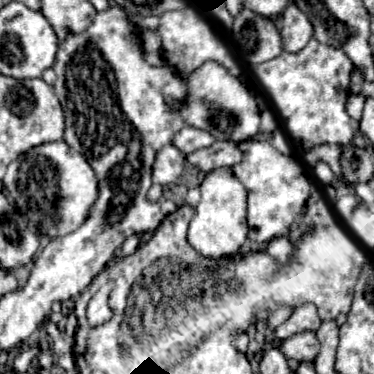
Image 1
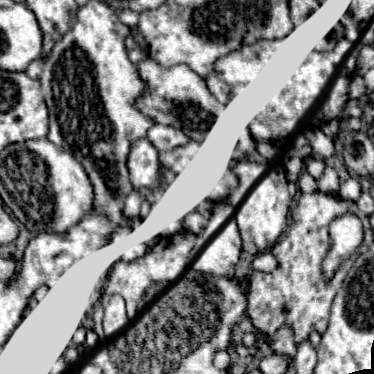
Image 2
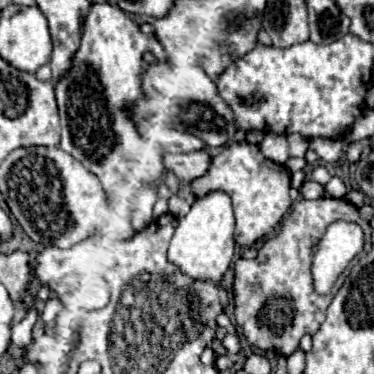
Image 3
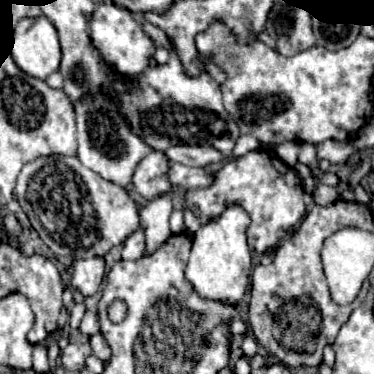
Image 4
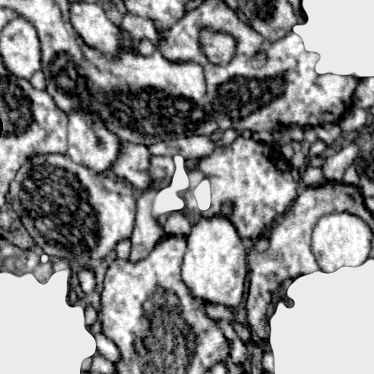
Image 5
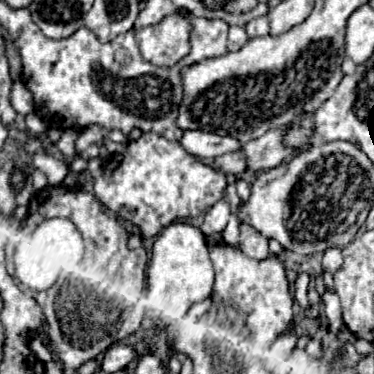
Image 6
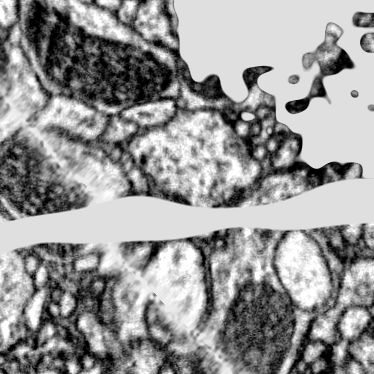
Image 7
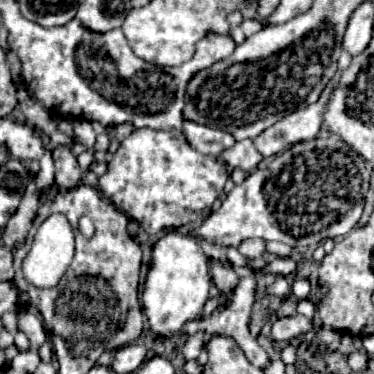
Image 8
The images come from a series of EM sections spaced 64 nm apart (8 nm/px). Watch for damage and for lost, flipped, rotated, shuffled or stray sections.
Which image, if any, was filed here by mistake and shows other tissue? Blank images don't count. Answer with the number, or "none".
none

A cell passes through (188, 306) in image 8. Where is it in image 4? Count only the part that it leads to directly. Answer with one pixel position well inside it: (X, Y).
(219, 263)

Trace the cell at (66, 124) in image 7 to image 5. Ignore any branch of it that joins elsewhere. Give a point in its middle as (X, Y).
(135, 165)

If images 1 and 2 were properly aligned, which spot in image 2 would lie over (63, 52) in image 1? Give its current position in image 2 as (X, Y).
(50, 49)

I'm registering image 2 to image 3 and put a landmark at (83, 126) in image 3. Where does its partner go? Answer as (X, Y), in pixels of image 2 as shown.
(73, 116)

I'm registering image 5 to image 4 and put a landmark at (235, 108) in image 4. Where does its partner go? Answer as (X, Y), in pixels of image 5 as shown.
(221, 99)

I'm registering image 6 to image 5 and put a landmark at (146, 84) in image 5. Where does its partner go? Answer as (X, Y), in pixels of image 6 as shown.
(237, 79)

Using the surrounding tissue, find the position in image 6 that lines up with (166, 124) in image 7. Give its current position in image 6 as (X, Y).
(193, 155)

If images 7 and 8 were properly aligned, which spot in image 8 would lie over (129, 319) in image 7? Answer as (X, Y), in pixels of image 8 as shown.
(228, 300)

